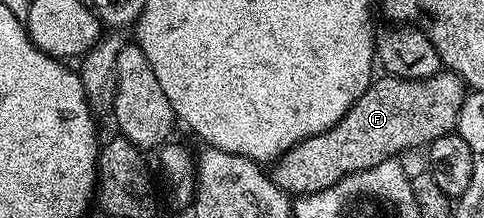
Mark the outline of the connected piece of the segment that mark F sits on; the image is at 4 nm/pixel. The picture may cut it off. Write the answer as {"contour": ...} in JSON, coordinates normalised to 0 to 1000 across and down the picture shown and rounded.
{"contour":[[[911,317],[886,362],[791,358],[771,372],[684,596],[628,638],[568,734],[558,798],[585,876],[603,904],[657,885],[717,803],[781,766],[798,720],[824,716],[824,693],[876,674],[942,601],[963,394],[936,326]]]}

